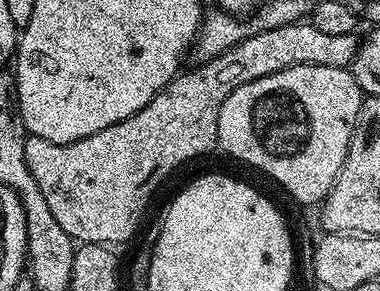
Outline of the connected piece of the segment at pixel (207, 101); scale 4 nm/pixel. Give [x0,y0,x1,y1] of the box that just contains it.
[26,23,358,247]

